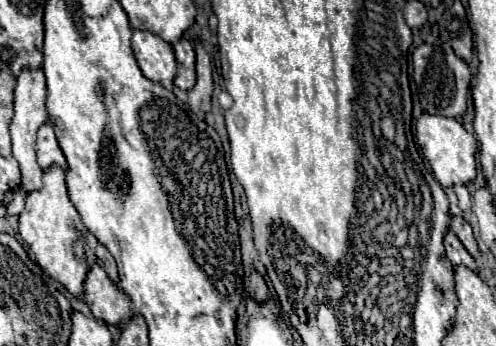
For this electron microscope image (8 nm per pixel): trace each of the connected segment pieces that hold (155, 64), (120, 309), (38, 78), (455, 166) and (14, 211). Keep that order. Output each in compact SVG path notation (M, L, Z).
M134 30L132 50L142 74L148 80L162 84L166 90L174 88L176 60L174 60L174 50L168 42L164 42L160 36L152 32Z
M94 264L84 282L84 302L92 310L94 318L106 324L124 324L132 318L134 310L128 294L108 278L100 264Z
M24 70L18 76L16 84L16 98L14 98L14 118L10 124L10 134L12 134L12 156L20 164L22 172L22 188L26 192L40 190L42 182L42 168L36 162L36 132L42 124L48 122L48 112L46 112L46 78L42 70Z
M422 114L416 122L416 140L422 148L424 158L428 160L434 178L442 186L456 186L456 184L470 184L476 178L476 150L478 142L472 134L456 118L444 116L430 116Z
M17 187L12 190L13 198L7 206L7 216L19 215L25 206L26 192L21 188Z

